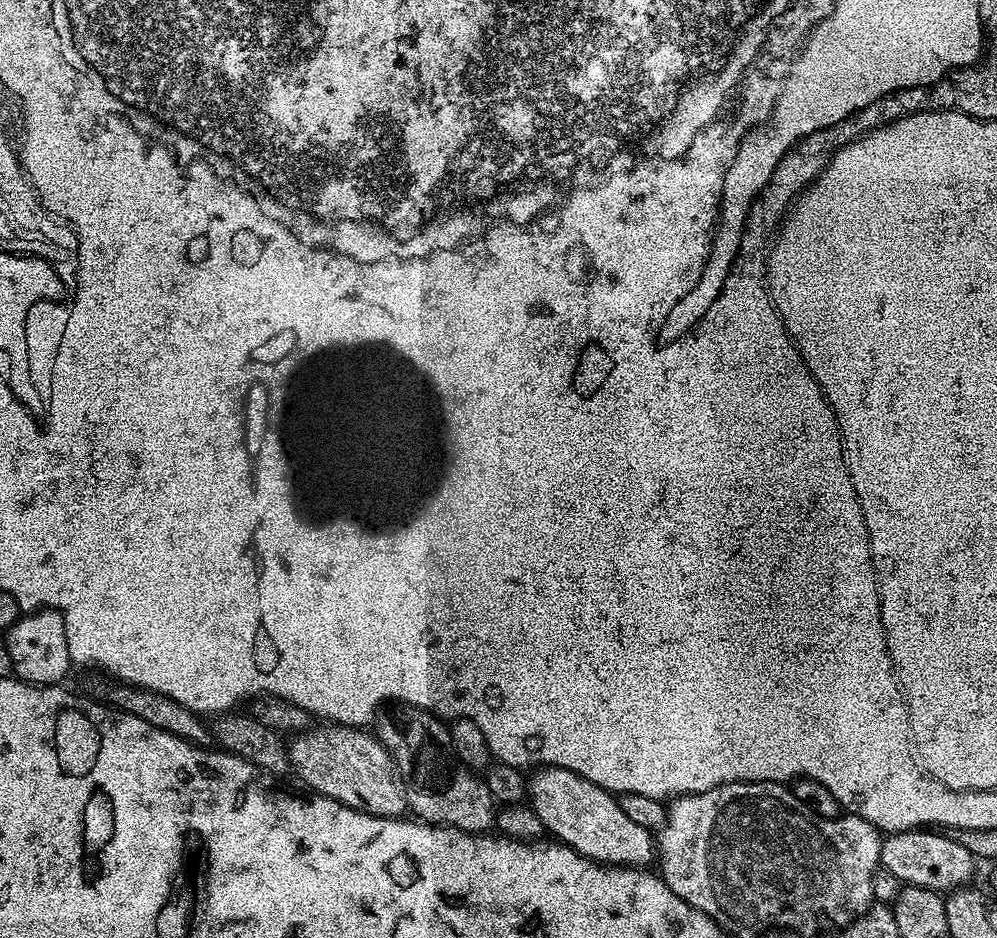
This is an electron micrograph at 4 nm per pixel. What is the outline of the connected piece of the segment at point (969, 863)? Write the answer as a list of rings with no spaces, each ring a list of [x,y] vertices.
[[[912,828],[909,832],[894,832],[885,835],[880,842],[880,867],[898,878],[901,885],[922,886],[947,894],[957,888],[965,887],[972,876],[978,860],[969,850],[960,846],[940,830]]]

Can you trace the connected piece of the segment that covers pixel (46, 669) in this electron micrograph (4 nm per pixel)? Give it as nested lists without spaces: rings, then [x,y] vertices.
[[[42,608],[21,615],[20,620],[7,629],[3,639],[10,650],[10,662],[15,679],[41,686],[60,686],[65,683],[68,668],[71,669],[73,663],[66,642],[66,626],[59,610]]]

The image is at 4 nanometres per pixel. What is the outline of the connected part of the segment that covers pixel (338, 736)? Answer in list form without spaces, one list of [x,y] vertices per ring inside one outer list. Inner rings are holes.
[[[324,722],[321,728],[316,728],[316,726],[309,727],[307,732],[302,732],[291,737],[290,743],[288,744],[288,763],[290,765],[291,771],[297,772],[300,775],[300,780],[305,784],[306,787],[312,788],[313,793],[319,794],[321,796],[329,796],[332,800],[337,800],[342,802],[346,806],[351,808],[357,808],[363,812],[369,812],[375,816],[390,816],[393,818],[400,818],[405,815],[406,805],[404,803],[404,790],[401,781],[398,779],[398,773],[396,771],[396,766],[392,762],[392,755],[384,749],[382,742],[377,740],[375,735],[371,731],[365,730],[364,728],[347,728],[344,724],[334,724],[331,722]]]

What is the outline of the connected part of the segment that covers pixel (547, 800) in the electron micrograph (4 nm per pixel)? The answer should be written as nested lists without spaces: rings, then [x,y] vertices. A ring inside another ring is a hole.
[[[540,766],[535,769],[536,772],[527,777],[526,780],[526,800],[534,810],[534,814],[538,814],[538,818],[542,818],[542,826],[545,833],[553,832],[555,839],[561,844],[575,850],[578,854],[582,854],[591,860],[597,860],[599,864],[611,864],[613,866],[627,866],[629,868],[644,868],[651,865],[654,860],[654,836],[651,831],[642,826],[638,826],[638,822],[634,822],[622,810],[619,799],[613,793],[606,791],[602,786],[598,786],[594,782],[590,782],[586,778],[582,778],[578,774],[574,774],[565,768],[550,768]]]

